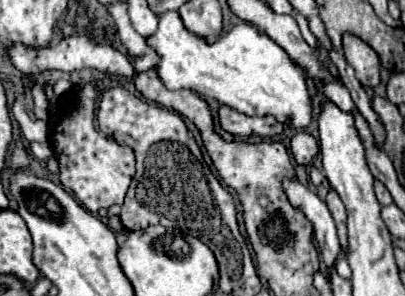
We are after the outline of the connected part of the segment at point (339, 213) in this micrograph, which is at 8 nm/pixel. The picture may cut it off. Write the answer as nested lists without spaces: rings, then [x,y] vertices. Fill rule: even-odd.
[[[334,190],[328,192],[328,196],[326,196],[326,206],[328,206],[328,210],[330,210],[330,214],[332,214],[334,222],[336,222],[342,250],[344,250],[344,254],[348,254],[350,250],[348,250],[348,236],[346,236],[346,208],[344,208],[342,200],[338,198],[338,194],[336,194]]]

